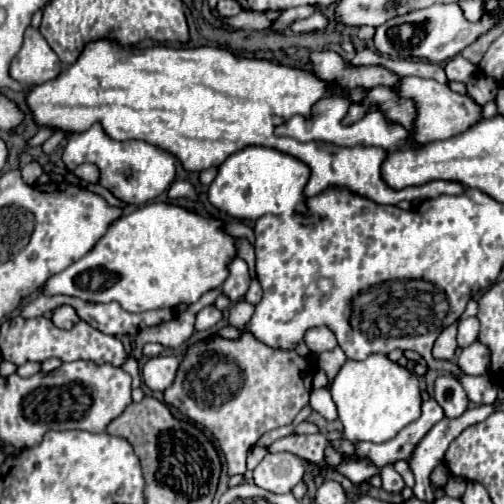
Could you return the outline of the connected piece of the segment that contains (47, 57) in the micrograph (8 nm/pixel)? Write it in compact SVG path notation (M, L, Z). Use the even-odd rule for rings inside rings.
M28 28L20 52L10 62L10 78L34 88L48 80L54 80L62 72L62 62L48 46L44 36L36 28Z

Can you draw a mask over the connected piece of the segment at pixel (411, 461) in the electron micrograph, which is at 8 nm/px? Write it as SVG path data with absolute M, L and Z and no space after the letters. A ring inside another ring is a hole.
M496 404L492 406L478 406L474 410L466 410L460 418L444 418L440 420L424 438L422 442L418 442L418 446L414 448L414 454L408 458L408 466L416 479L414 486L414 494L418 500L424 502L432 502L434 500L434 492L430 486L430 472L442 464L444 452L448 450L450 442L466 428L472 426L474 422L482 422L486 420L494 410L498 410Z

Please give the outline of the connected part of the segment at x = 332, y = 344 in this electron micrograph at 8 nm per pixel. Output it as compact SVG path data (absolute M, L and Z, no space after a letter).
M310 328L304 334L304 344L310 348L312 354L322 354L326 350L332 350L338 346L336 336L330 328Z

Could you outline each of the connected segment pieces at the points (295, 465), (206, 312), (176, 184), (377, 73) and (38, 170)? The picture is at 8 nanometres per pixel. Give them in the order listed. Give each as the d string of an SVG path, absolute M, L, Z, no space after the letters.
M268 452L254 468L254 482L276 494L290 492L302 482L306 472L306 460L292 452Z
M208 306L204 310L200 310L198 314L198 330L208 330L212 326L216 326L222 320L222 310L214 310L214 306Z
M176 180L170 186L168 197L171 200L178 198L189 198L191 200L197 199L197 194L194 187L187 181Z
M322 50L308 56L312 68L310 72L328 84L328 88L374 88L374 86L394 86L400 78L380 66L352 66L338 52Z
M30 162L30 164L26 164L24 168L22 168L22 180L26 182L26 184L34 184L34 182L38 182L38 178L44 174L44 168L38 164L38 162Z

